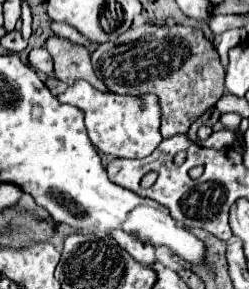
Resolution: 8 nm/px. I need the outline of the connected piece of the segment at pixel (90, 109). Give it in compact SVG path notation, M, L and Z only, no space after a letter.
M77 80L73 86L69 86L65 92L57 94L57 100L69 106L79 108L85 114L85 126L89 140L93 146L107 154L117 158L145 158L149 156L157 144L163 140L159 132L159 106L157 98L153 94L145 96L121 96L113 92L99 92L91 84Z

